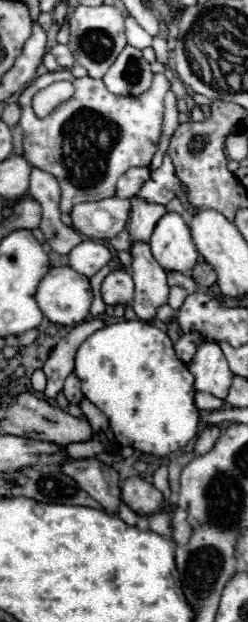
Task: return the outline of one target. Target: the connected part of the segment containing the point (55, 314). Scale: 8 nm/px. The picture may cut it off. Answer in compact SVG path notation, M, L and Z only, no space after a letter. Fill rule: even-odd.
M52 267L38 285L36 303L52 323L74 327L88 319L92 303L90 281L72 267Z

